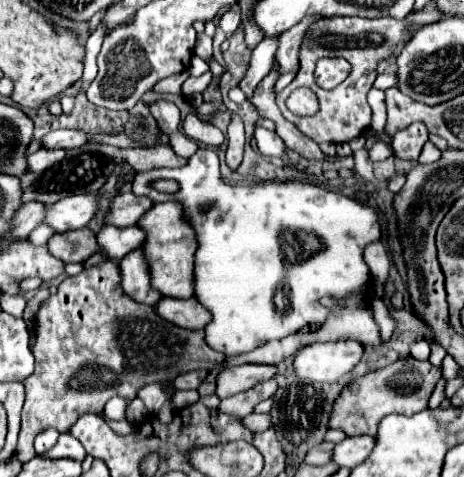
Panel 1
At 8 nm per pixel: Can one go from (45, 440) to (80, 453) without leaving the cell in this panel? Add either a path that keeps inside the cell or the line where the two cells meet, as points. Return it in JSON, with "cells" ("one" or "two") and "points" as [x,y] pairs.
{"cells":"two","points":[[44,455],[47,454],[56,445],[56,442],[60,437],[60,433]]}

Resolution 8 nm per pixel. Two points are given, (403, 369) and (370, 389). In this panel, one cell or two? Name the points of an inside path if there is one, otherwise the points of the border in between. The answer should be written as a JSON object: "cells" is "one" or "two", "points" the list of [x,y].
{"cells":"one","points":[[384,375]]}

